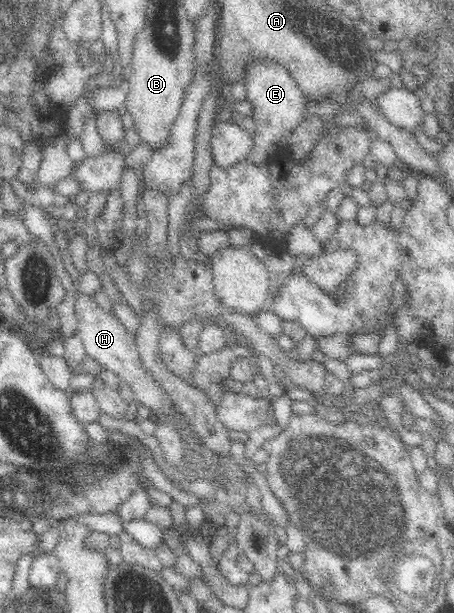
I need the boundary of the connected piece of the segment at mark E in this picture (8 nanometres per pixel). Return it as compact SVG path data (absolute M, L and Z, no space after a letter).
M254 57L243 64L242 83L246 88L245 99L253 110L255 121L253 145L246 159L250 163L262 164L276 149L275 142L287 137L303 118L306 95L299 89L290 73L280 63L268 57Z

